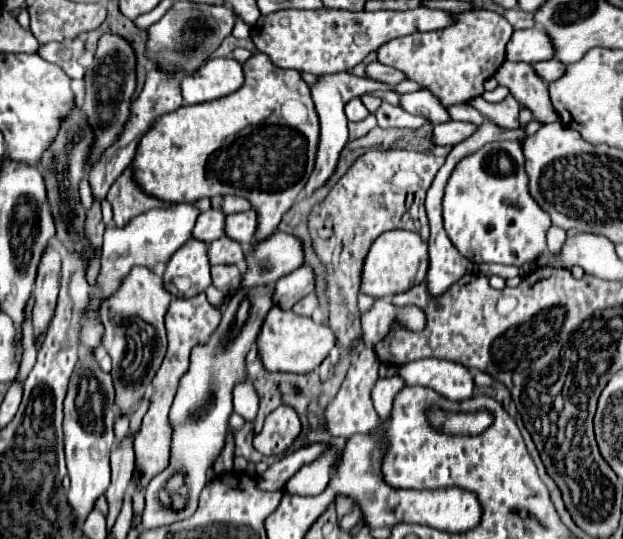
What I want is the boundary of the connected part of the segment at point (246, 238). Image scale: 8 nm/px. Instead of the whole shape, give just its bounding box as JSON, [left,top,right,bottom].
[226,210,258,246]

